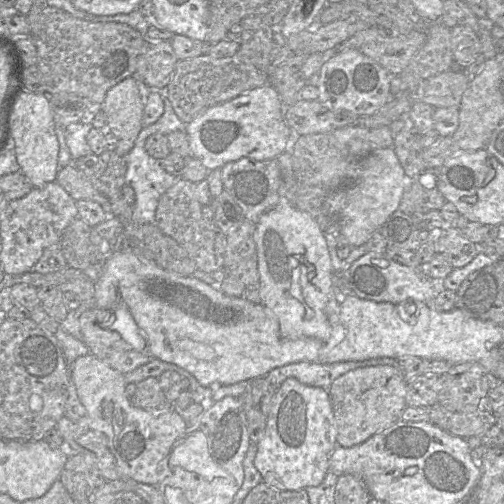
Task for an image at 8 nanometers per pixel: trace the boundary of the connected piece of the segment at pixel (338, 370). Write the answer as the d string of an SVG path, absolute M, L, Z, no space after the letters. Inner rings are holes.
M387 357L332 364L297 362L275 368L265 375L265 378L277 389L287 378L293 377L304 385L320 387L328 392L333 381L350 370L376 365L390 365L396 368L396 362L397 359Z

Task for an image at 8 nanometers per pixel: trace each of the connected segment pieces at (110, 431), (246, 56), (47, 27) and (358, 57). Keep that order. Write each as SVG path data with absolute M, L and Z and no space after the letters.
M91 353L75 360L71 378L90 418L90 429L105 435L120 472L137 482L157 486L170 474L168 459L172 445L187 429L181 413L173 408L147 411L135 407L126 395L124 375Z
M260 17L242 19L240 48L230 57L212 57L207 54L179 60L166 87L166 95L181 121L190 123L212 106L229 101L241 94L265 85L273 49L273 31Z
M36 2L26 17L30 25L29 36L37 49L37 66L43 76L46 95L67 92L86 99L88 103L102 104L112 87L135 74L138 59L144 52L144 36L126 24L89 22L59 8Z
M347 49L322 66L317 100L334 111L347 111L358 116L372 115L391 99L391 78L392 75L372 58L356 49Z

